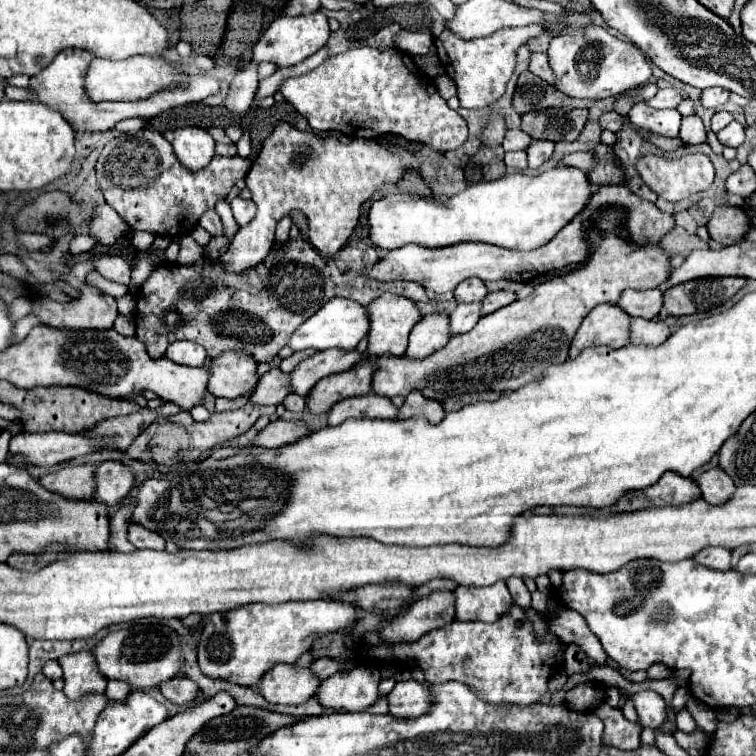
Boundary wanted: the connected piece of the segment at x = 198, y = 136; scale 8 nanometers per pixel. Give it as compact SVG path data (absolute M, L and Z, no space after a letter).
M184 127L166 131L164 137L174 145L178 161L190 171L204 169L214 157L214 139L206 129Z

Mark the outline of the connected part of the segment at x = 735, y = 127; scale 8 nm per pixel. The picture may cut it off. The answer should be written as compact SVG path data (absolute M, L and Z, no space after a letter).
M732 121L728 127L724 127L720 133L718 133L718 139L722 145L728 145L728 147L740 147L744 143L744 127L738 123L738 121Z

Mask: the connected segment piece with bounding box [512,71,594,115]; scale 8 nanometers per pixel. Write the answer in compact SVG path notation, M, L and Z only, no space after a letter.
M524 71L518 77L518 87L516 87L512 105L520 115L524 115L528 111L538 111L538 109L548 109L548 107L562 107L562 109L584 107L584 109L588 109L594 105L594 101L562 95L556 87L538 79L534 73Z

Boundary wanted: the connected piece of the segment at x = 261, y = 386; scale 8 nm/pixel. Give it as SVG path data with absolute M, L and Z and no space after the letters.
M272 367L266 371L260 379L256 389L250 395L250 403L256 407L264 405L278 405L284 401L284 397L290 393L290 383L288 375L282 373L278 367Z

